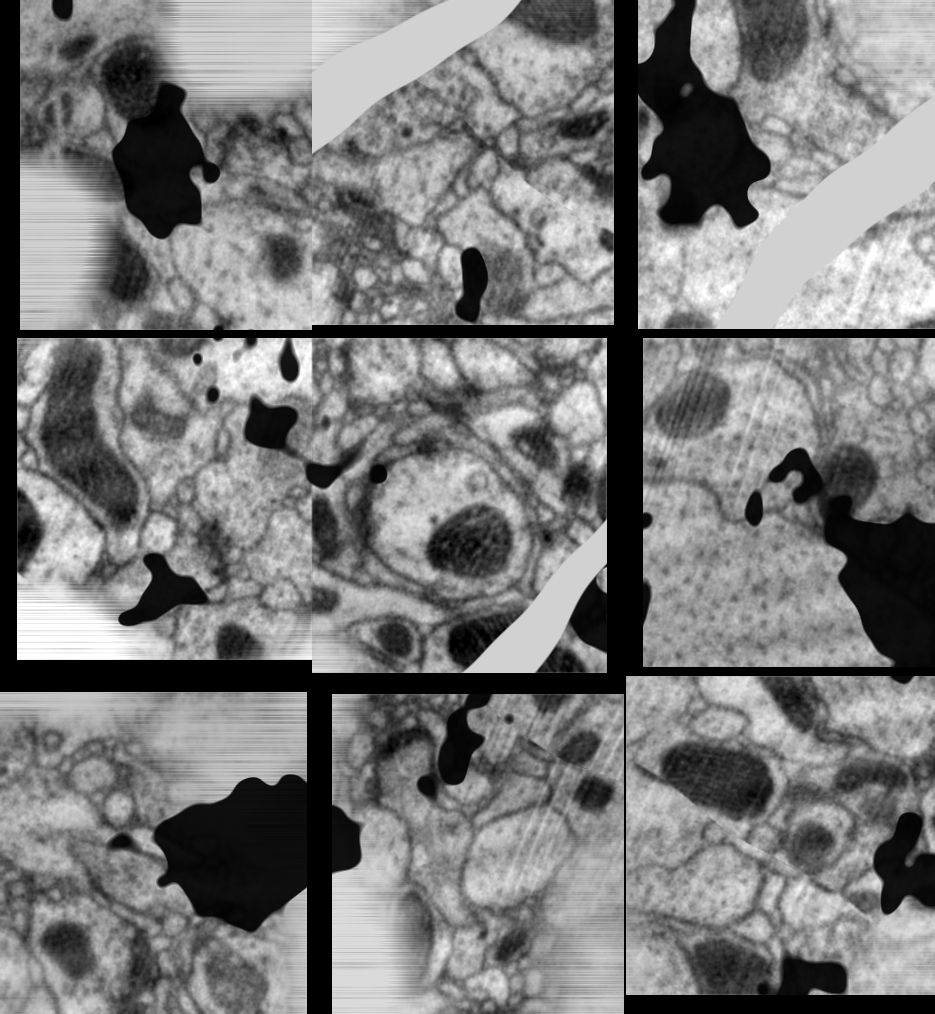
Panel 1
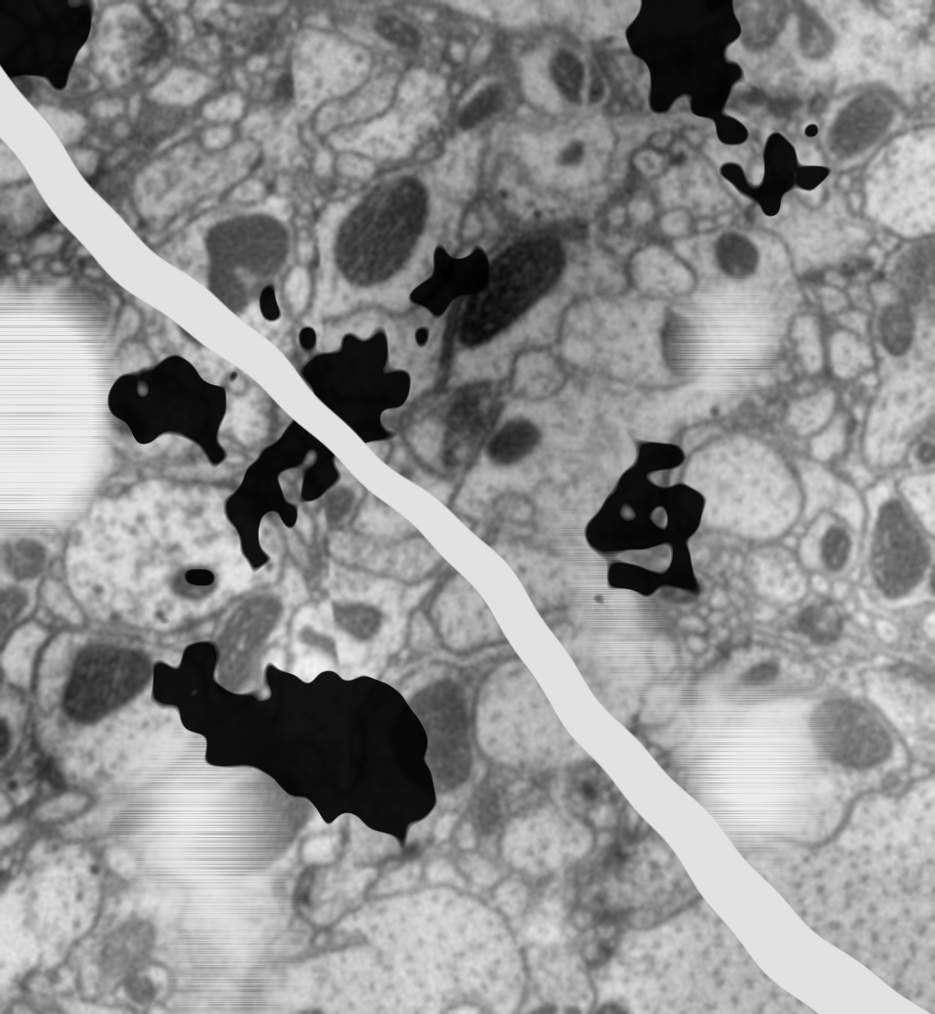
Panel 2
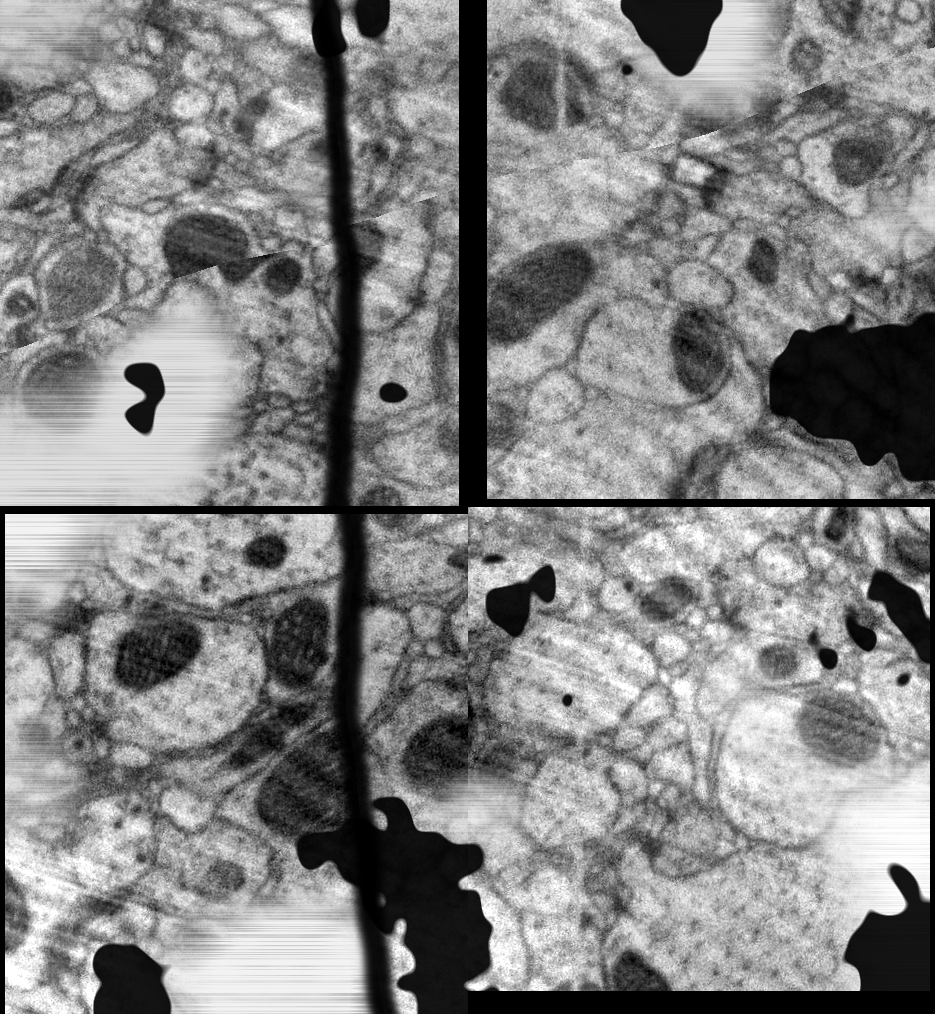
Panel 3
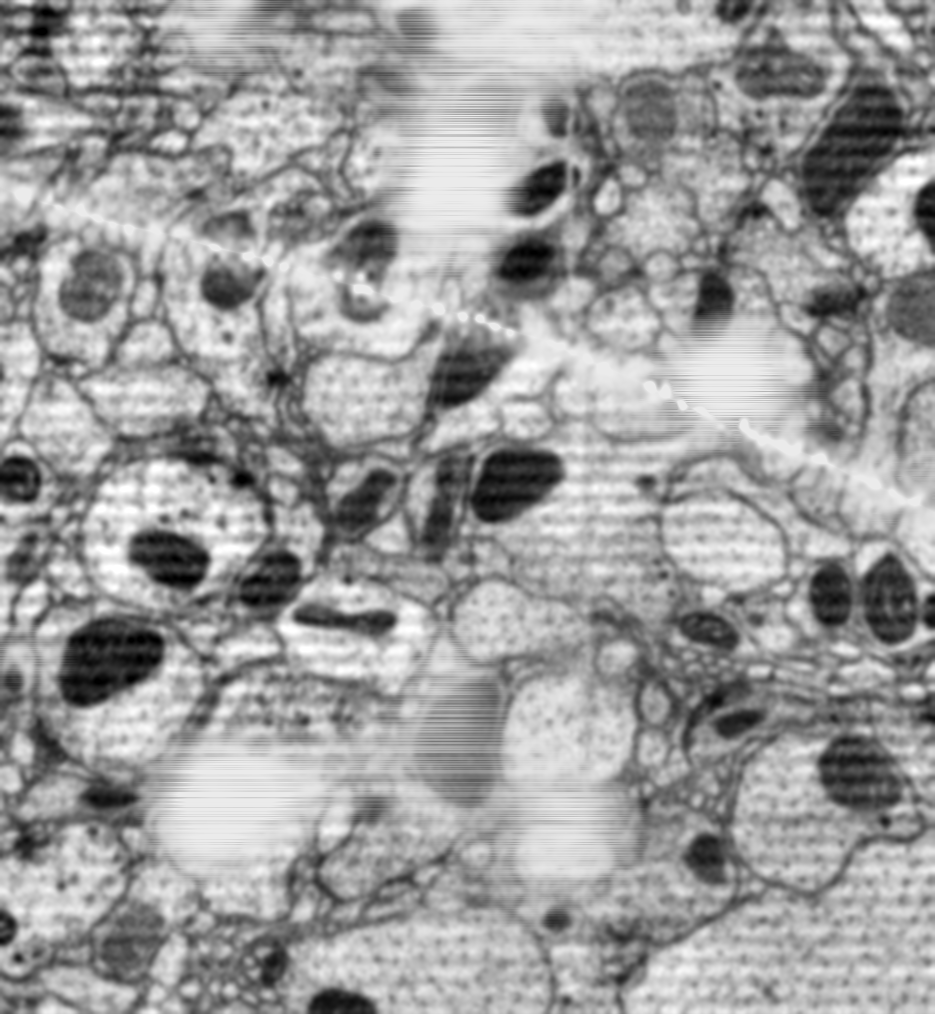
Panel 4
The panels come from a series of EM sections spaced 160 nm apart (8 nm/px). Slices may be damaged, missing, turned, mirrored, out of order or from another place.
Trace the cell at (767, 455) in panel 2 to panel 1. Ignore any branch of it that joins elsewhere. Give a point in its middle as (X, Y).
(505, 862)

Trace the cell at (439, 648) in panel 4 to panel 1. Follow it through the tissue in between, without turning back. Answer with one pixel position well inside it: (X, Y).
(757, 928)

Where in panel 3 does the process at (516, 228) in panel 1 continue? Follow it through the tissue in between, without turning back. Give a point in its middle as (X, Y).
(209, 875)

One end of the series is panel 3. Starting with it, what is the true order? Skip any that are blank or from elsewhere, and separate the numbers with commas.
3, 2, 4, 1

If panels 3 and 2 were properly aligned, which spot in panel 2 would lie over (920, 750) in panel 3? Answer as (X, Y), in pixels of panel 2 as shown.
(921, 747)

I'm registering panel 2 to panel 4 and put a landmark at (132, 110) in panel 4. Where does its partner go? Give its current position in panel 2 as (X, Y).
(161, 117)

